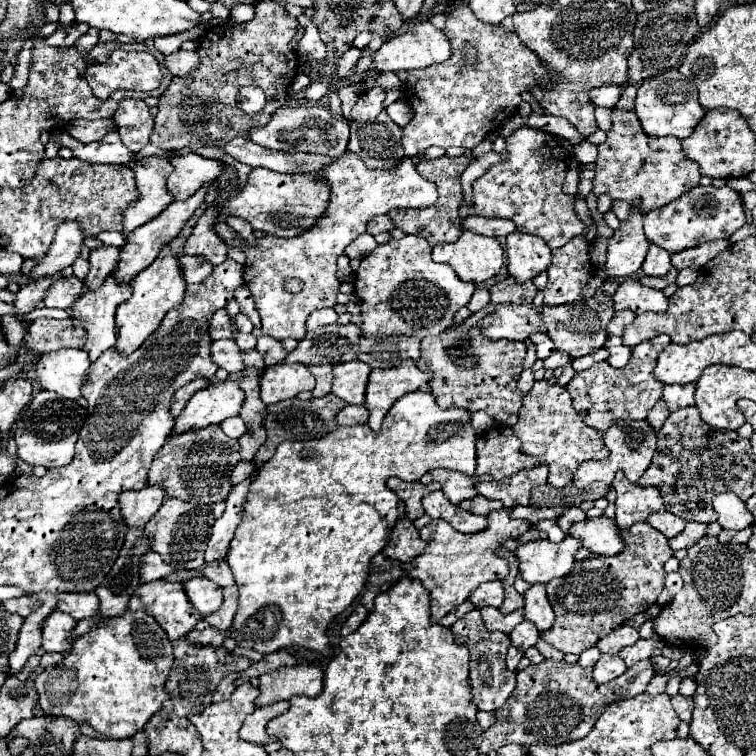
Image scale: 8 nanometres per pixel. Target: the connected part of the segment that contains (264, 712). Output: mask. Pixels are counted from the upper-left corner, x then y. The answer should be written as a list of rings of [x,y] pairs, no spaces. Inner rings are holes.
[[[276,702],[276,704],[270,704],[270,706],[256,708],[256,710],[244,720],[244,724],[242,724],[242,728],[240,728],[240,738],[248,740],[248,742],[256,742],[256,744],[260,744],[260,746],[274,742],[276,738],[266,734],[266,724],[268,724],[270,718],[282,714],[284,708],[288,708],[288,706],[290,706],[288,702]]]

